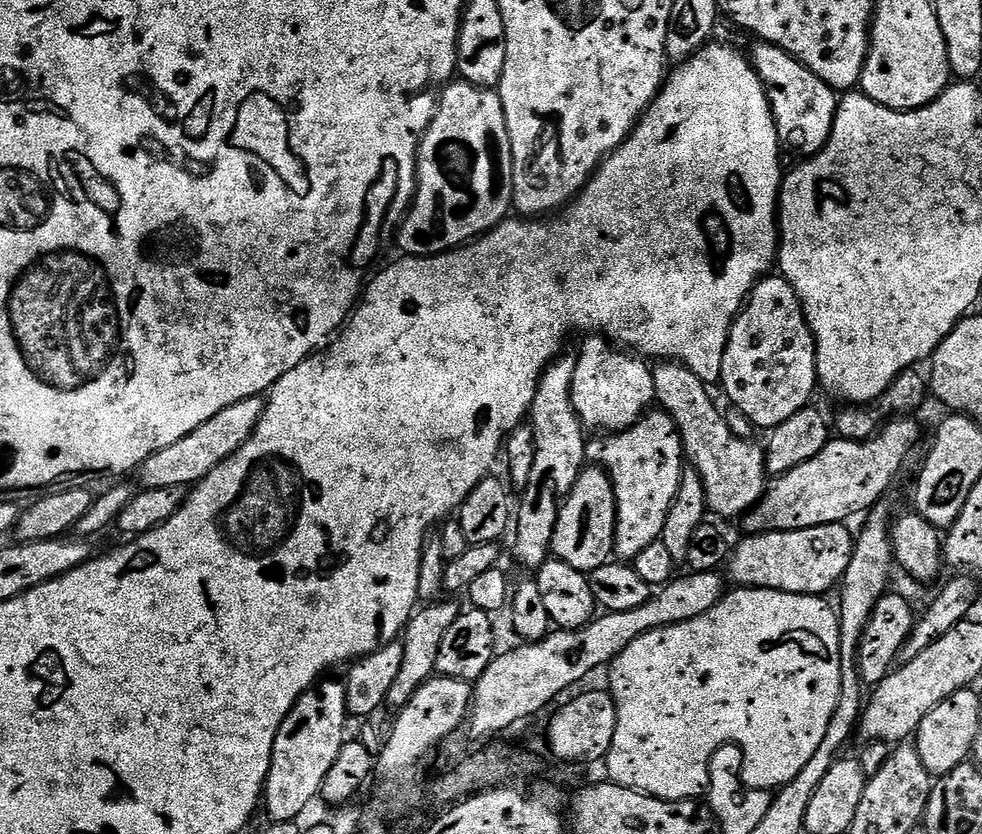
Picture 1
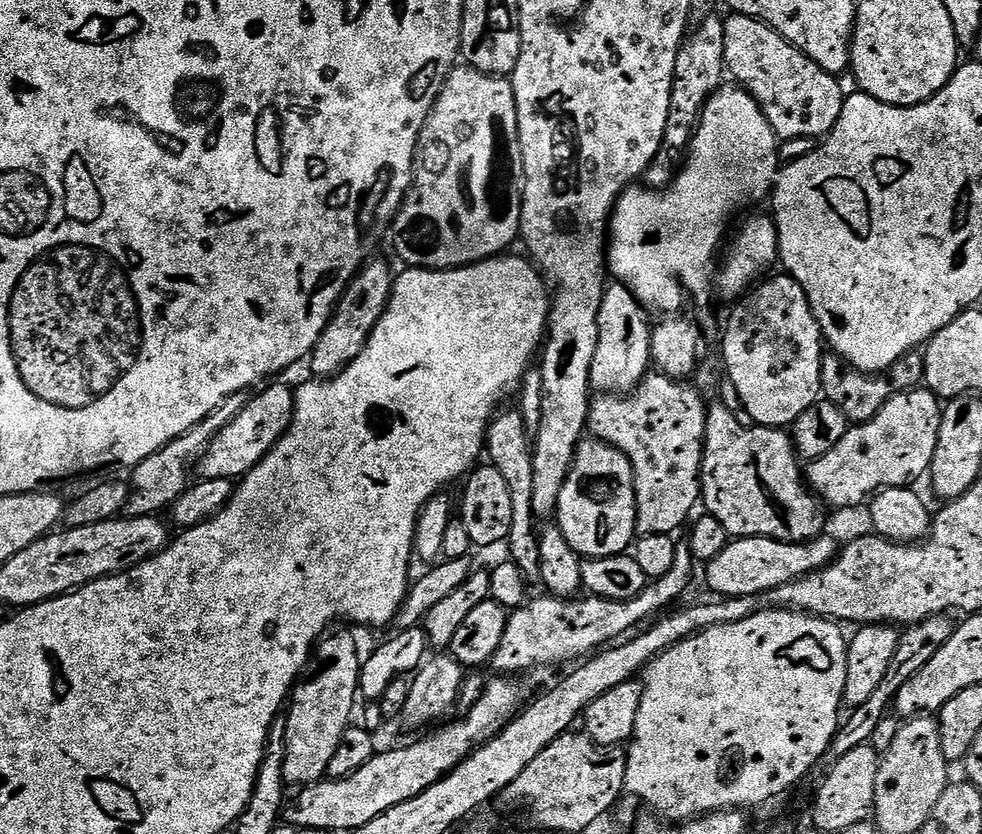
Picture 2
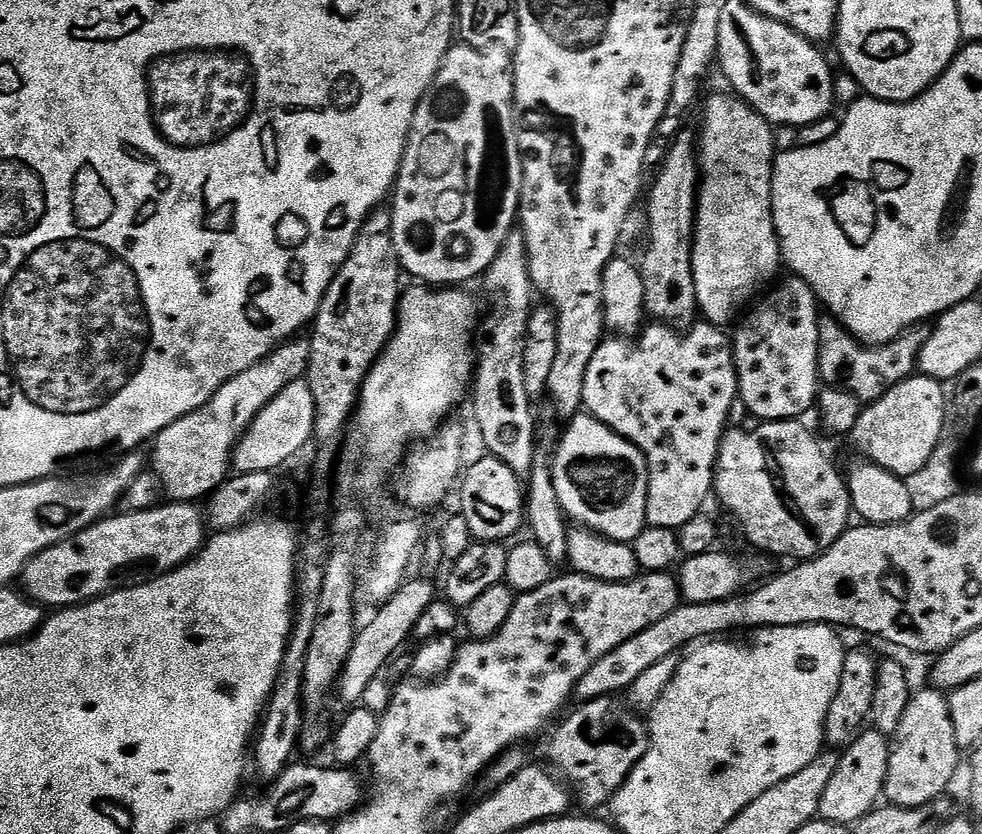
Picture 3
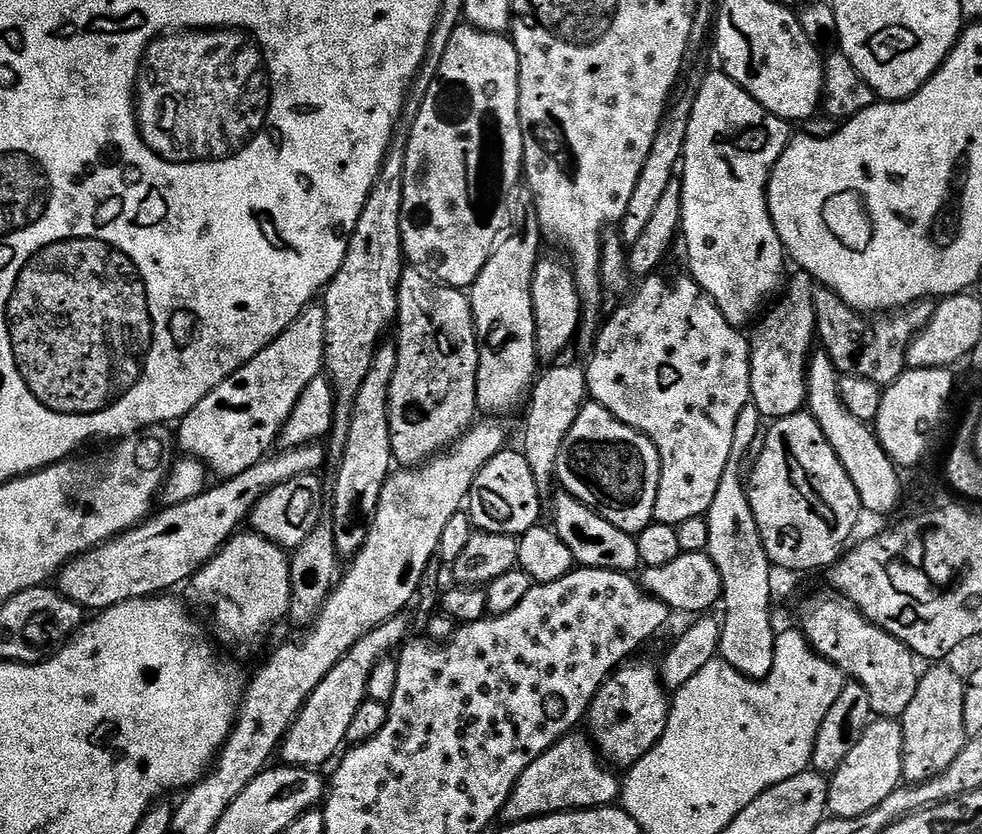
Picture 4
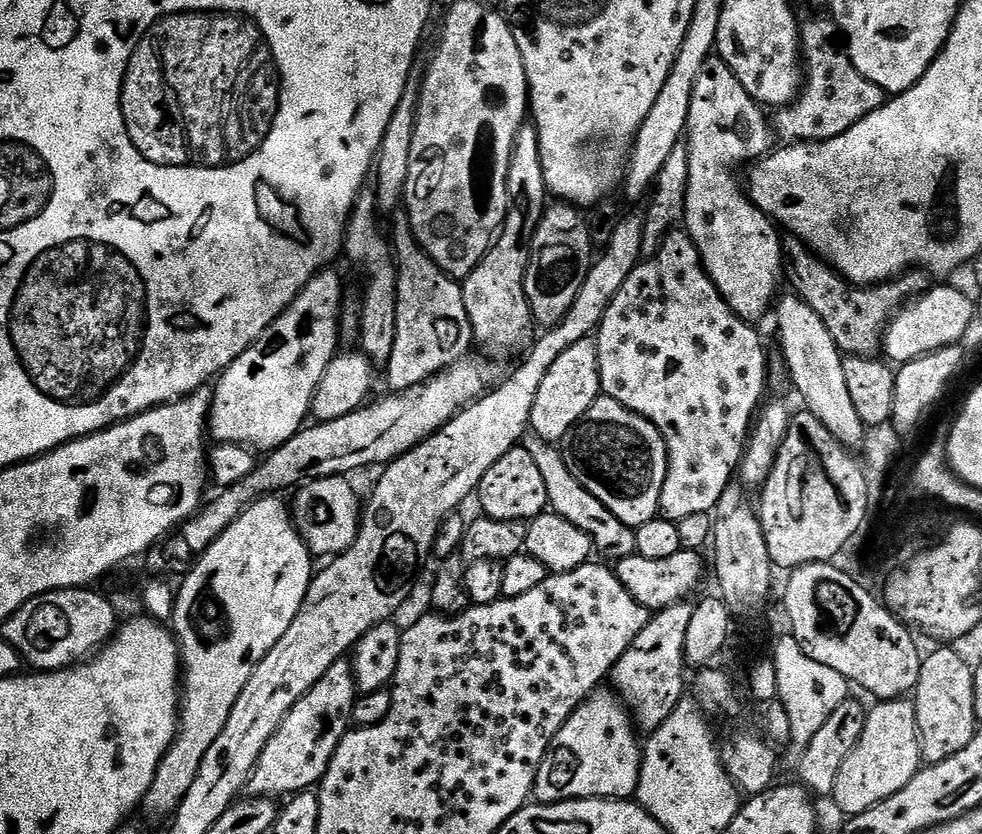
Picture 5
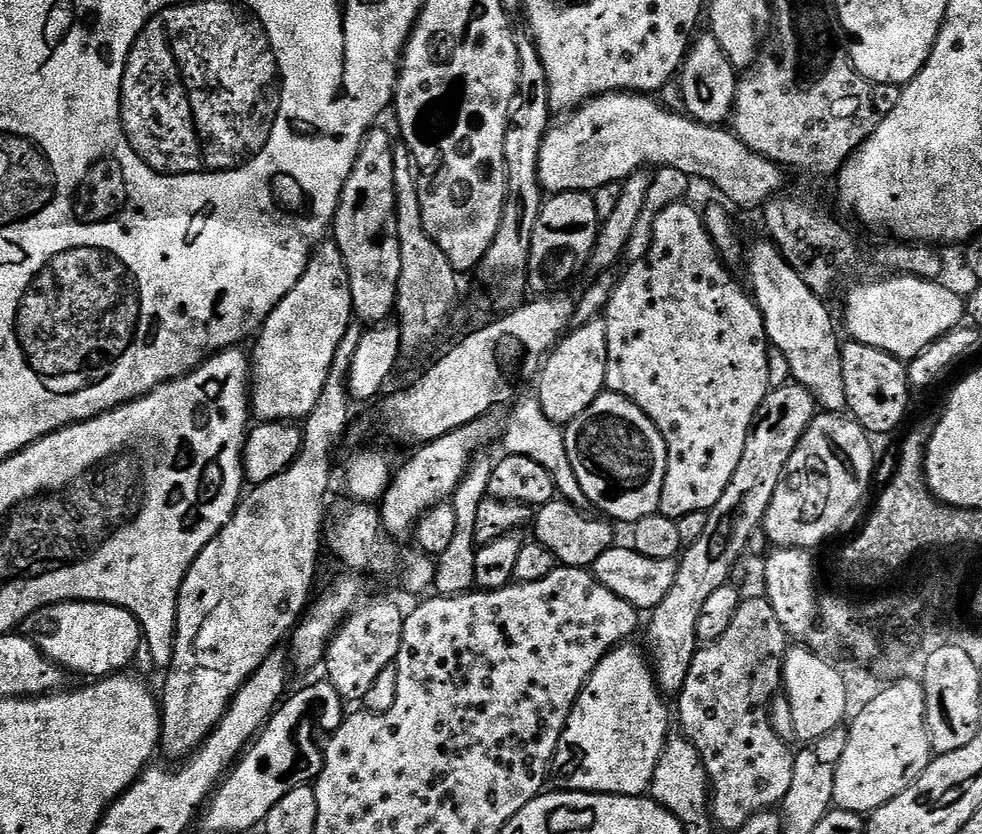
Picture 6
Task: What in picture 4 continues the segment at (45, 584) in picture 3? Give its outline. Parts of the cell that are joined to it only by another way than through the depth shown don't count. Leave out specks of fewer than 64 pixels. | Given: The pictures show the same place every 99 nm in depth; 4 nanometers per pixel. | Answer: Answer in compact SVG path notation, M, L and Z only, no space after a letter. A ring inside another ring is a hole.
M320 442L286 448L265 456L263 460L250 466L250 470L242 470L242 474L225 479L223 482L216 482L216 485L213 483L189 501L169 508L161 507L135 528L130 528L120 536L115 536L113 540L99 544L96 548L91 548L81 556L69 560L58 573L58 581L60 580L58 590L85 610L103 610L110 606L118 606L127 600L140 600L144 596L171 593L176 590L172 588L178 587L183 580L184 583L191 581L192 577L232 539L234 533L241 527L240 520L245 521L249 517L252 507L265 494L282 482L290 482L290 478L295 476L311 476L319 473L321 471L319 468L324 464L324 456L326 457L326 448Z

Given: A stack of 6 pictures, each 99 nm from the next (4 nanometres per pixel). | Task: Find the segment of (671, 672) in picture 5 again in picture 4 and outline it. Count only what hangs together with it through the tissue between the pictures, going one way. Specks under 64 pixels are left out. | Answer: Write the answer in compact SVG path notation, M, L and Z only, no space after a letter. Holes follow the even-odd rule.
M635 660L621 664L604 681L588 705L586 717L586 732L592 743L609 765L620 770L637 764L662 738L670 707L670 696L664 687L659 667L648 660Z

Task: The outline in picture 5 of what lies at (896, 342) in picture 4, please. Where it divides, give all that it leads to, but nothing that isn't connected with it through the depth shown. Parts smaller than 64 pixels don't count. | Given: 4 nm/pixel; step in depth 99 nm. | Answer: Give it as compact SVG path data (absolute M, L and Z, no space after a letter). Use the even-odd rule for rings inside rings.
M788 238L782 244L782 272L792 283L799 299L805 300L822 318L830 338L845 357L867 356L876 358L881 355L884 346L884 334L891 324L893 316L909 302L915 302L933 287L934 280L923 270L909 270L887 282L871 286L854 286L845 280L832 265L821 260L815 252L808 249L795 238Z

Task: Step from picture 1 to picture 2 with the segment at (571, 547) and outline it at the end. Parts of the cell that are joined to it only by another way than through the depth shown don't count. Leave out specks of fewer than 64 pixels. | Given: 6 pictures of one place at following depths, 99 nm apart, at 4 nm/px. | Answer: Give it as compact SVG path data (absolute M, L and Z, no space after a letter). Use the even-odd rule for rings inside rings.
M581 440L556 503L554 520L566 542L582 558L625 555L638 536L634 478L626 454L600 440Z

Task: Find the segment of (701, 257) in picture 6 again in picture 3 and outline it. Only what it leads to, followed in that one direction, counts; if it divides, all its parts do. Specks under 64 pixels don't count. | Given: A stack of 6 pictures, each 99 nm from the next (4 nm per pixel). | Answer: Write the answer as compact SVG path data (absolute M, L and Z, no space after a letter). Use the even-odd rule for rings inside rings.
M652 322L635 338L605 339L598 346L594 358L590 358L590 366L586 369L586 382L582 386L582 398L584 399L582 405L583 411L587 415L598 418L598 422L610 426L610 430L614 430L619 436L626 438L634 446L638 446L638 450L642 450L642 454L648 463L647 527L674 528L679 530L682 526L686 526L686 522L690 522L690 518L694 518L702 511L705 507L704 503L708 500L708 496L710 500L710 497L713 495L716 478L716 459L720 453L720 443L726 429L729 427L728 415L730 414L730 405L740 390L738 378L736 377L736 363L734 362L734 354L732 353L732 341L729 333L726 334L724 332L727 331L723 327L707 322L697 322L681 334L677 329L663 322Z

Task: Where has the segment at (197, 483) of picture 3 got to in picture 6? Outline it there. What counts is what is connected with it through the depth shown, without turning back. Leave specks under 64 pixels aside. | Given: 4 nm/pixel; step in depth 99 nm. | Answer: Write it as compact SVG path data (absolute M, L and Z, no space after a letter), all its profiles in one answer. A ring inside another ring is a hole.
M325 242L312 254L308 269L300 281L278 302L276 309L264 319L264 326L255 337L256 349L250 352L250 408L260 422L303 422L318 406L326 378L332 369L334 354L353 323L350 278L342 254L335 243Z

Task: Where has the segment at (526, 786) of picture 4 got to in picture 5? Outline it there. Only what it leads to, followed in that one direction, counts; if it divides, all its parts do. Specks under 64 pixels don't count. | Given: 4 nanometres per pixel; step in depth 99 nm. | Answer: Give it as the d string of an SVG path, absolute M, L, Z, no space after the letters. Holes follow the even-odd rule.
M604 691L593 692L589 699L578 705L550 742L532 786L535 803L635 797L640 777L642 740L639 740L641 737L623 700L617 697L615 691Z

